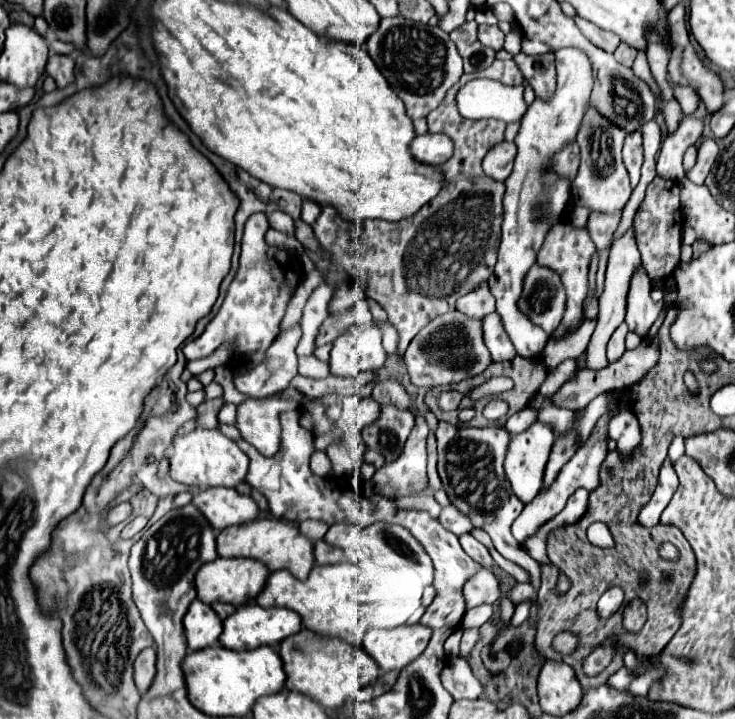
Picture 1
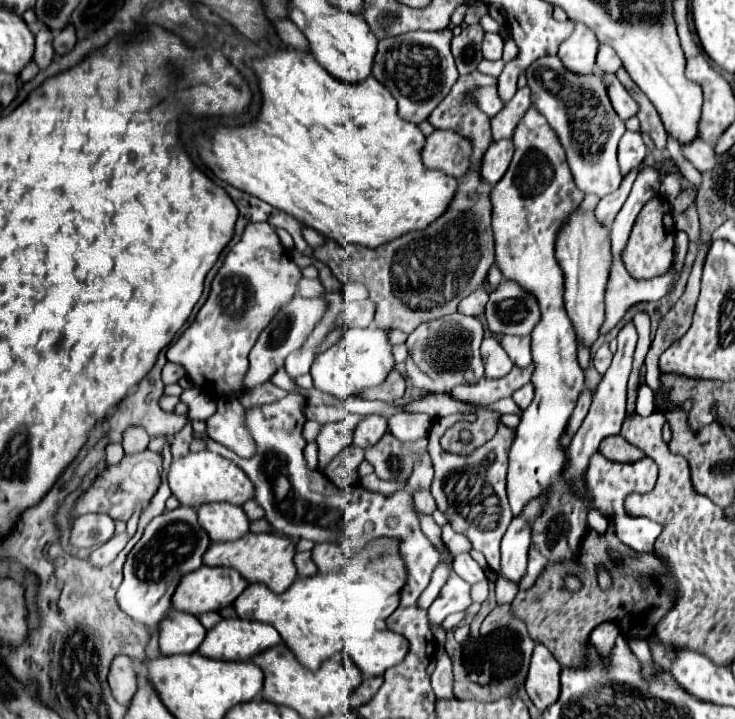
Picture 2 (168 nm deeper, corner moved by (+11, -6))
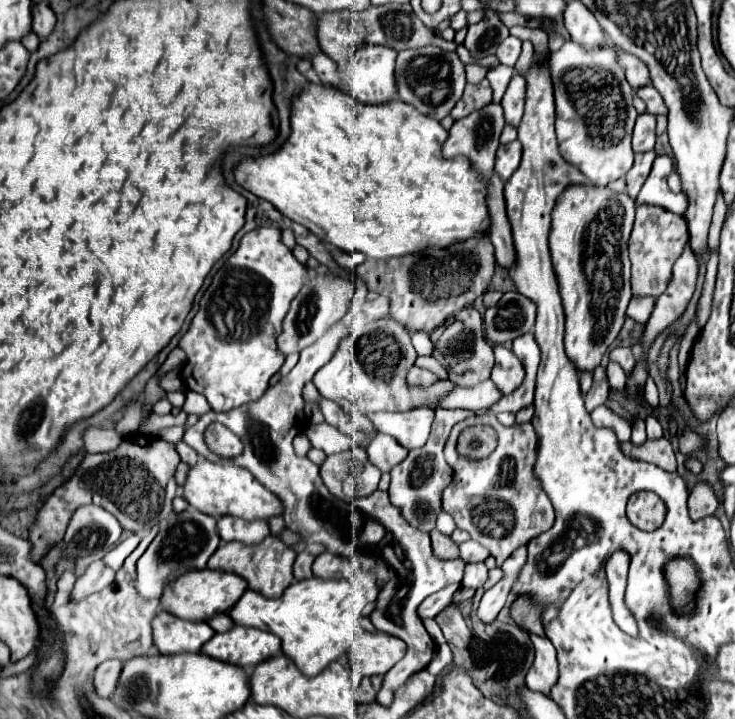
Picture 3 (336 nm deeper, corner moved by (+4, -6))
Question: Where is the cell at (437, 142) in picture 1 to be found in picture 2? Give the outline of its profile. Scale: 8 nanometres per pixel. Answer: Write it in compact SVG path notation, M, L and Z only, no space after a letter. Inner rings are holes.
M434 131L424 145L422 161L428 169L438 169L460 179L472 167L472 145L456 131Z

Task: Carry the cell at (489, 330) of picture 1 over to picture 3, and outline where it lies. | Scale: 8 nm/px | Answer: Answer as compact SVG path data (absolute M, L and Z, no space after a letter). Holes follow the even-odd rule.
M495 345L493 351L495 351L495 367L491 371L491 379L507 395L515 387L519 387L519 383L525 377L525 369L511 349L503 345Z

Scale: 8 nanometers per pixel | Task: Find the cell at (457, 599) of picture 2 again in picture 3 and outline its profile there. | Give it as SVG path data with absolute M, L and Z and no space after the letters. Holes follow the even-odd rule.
M447 585L445 589L429 595L421 605L419 605L419 617L427 619L427 617L437 617L445 607L449 607L453 603L453 595L459 589L457 585Z

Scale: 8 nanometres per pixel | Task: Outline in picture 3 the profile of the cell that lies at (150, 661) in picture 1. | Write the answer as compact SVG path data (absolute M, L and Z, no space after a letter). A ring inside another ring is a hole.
M111 659L111 661L105 661L101 663L97 669L95 669L95 687L99 691L99 695L103 697L111 697L117 689L117 683L119 683L119 673L123 669L123 663L119 659Z

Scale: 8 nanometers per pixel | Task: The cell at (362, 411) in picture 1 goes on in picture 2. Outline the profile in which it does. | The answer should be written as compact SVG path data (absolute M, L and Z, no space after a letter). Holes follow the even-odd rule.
M370 415L368 419L364 419L358 427L360 429L356 429L354 445L360 447L360 449L366 449L370 445L376 445L384 437L384 433L388 431L386 417L374 417L374 415Z

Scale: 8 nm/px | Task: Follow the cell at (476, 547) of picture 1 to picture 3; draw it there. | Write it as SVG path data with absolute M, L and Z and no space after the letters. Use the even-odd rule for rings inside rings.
M467 563L465 575L463 575L463 587L471 589L481 589L483 583L487 581L487 567L485 563Z

